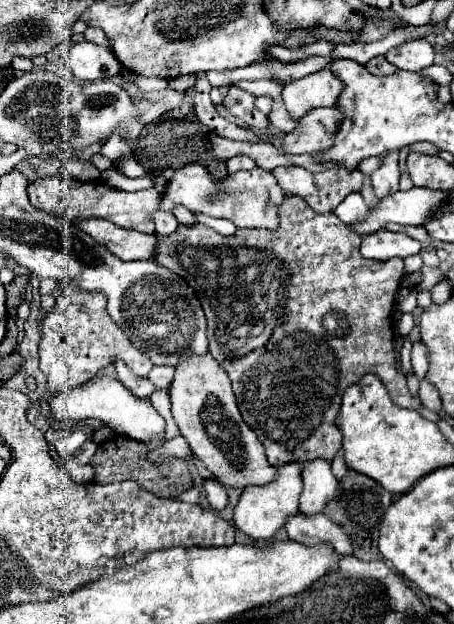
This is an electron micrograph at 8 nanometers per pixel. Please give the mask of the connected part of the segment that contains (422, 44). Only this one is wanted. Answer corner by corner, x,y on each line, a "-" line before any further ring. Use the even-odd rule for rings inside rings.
426,39
406,41
386,53
386,59
398,69
420,71
434,63
434,49

